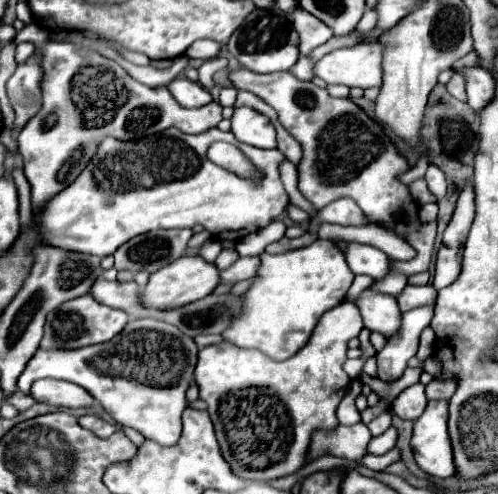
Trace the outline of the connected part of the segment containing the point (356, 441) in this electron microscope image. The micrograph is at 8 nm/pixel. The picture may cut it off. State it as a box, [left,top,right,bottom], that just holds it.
[310,421,372,473]

